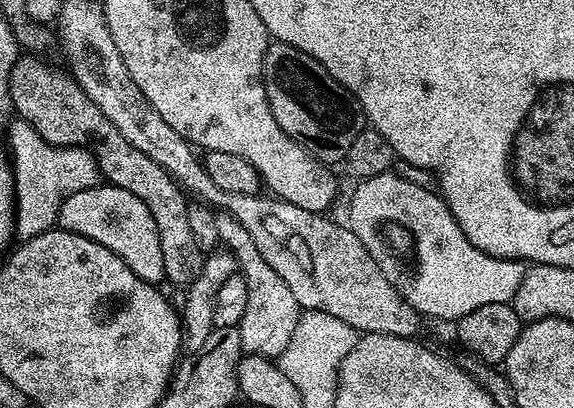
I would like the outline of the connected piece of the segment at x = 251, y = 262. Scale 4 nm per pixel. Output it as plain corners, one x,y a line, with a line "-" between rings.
225,212
216,213
216,232
219,243
229,250
238,265
237,273
241,274
244,284
248,284
248,305
244,308
244,316
238,325
242,337
242,348
246,354
255,354
261,358
277,359
279,354
288,348
288,340
292,340
292,332
296,332
296,324
300,317
300,307
296,296
288,289
288,284
276,276
272,264
264,260
260,248
252,244
252,236
240,220

